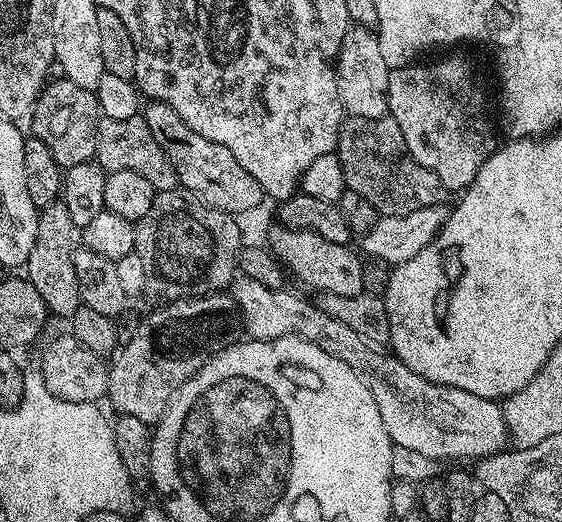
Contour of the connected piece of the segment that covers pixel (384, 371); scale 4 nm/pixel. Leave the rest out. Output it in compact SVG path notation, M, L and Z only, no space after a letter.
M242 277L231 293L241 310L244 333L250 339L272 340L297 334L313 342L315 348L331 352L331 356L343 360L347 368L357 373L363 384L367 384L367 392L371 392L379 408L379 417L383 419L383 428L387 428L387 436L394 446L411 448L411 452L419 452L419 456L432 458L438 464L452 458L480 460L506 449L511 431L505 423L500 401L423 380L419 372L411 372L403 360L395 357L392 349L375 344L375 340L367 340L347 324L327 316L320 305L313 303L312 306L307 299L292 294L289 288L263 288L263 284Z

